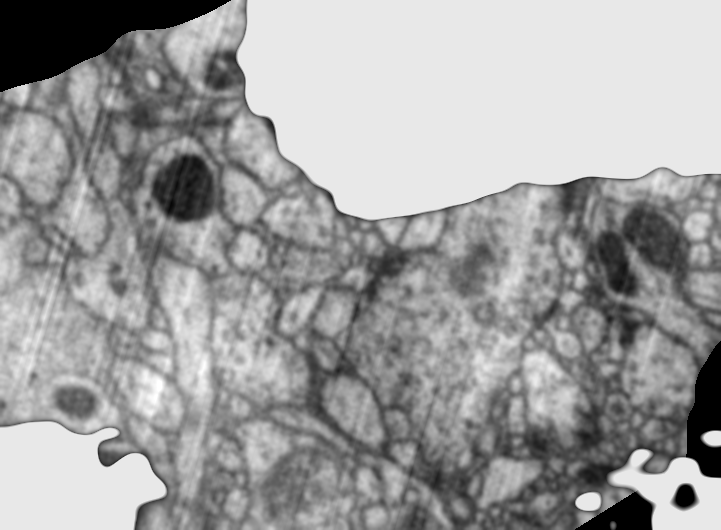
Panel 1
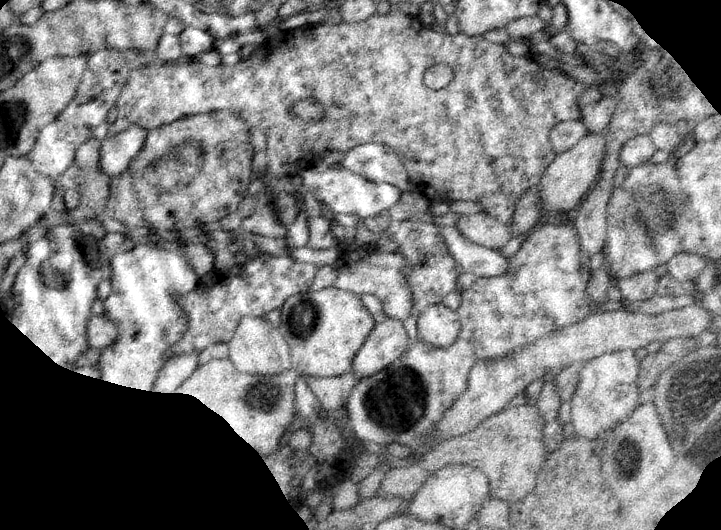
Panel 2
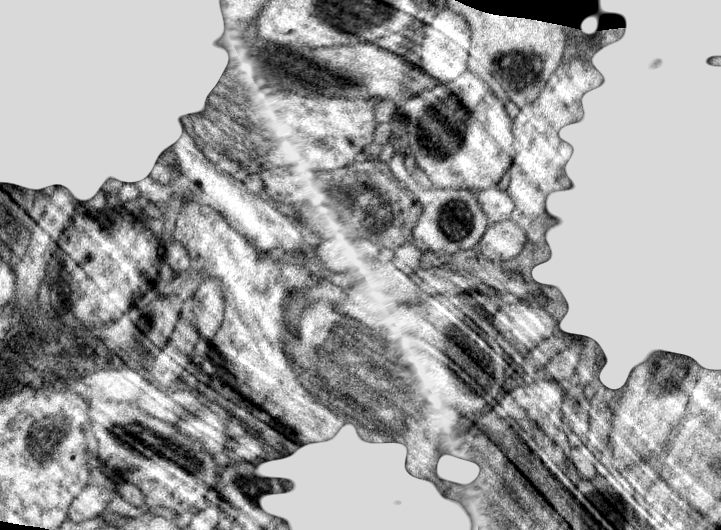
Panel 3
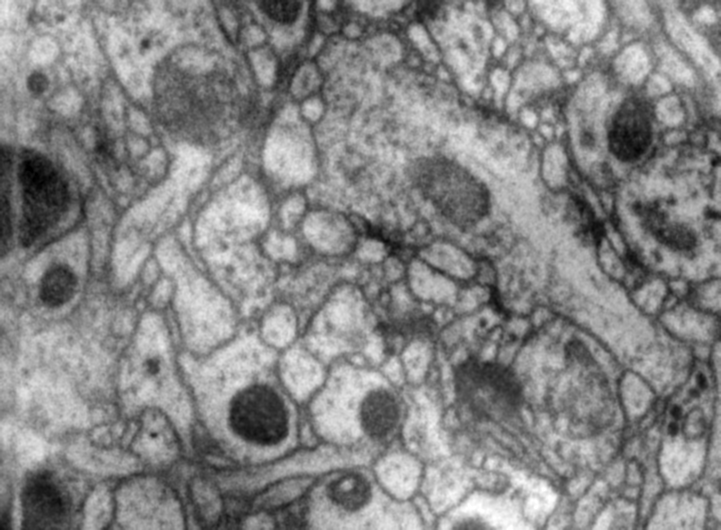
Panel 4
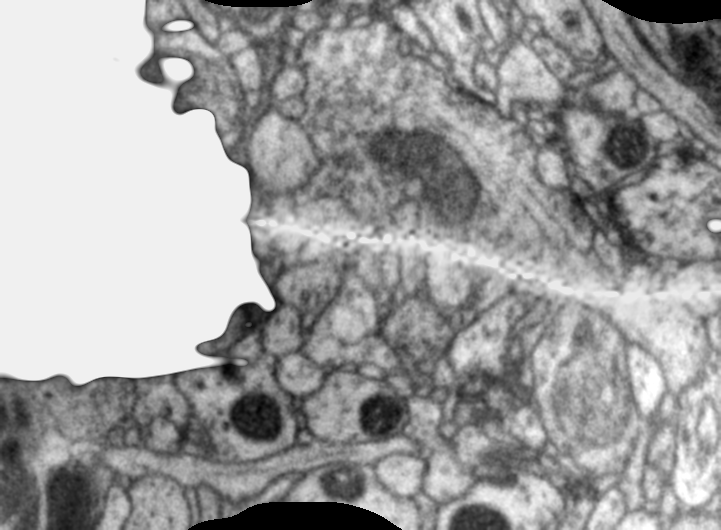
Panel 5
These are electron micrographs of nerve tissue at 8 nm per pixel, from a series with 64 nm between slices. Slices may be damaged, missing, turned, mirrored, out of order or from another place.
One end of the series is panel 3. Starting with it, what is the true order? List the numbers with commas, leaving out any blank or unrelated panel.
3, 5, 4, 1, 2

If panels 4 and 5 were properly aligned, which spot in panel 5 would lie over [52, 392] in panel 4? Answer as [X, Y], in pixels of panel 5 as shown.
[67, 403]

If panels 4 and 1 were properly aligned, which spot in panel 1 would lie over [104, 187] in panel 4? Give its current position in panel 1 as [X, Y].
[172, 463]

